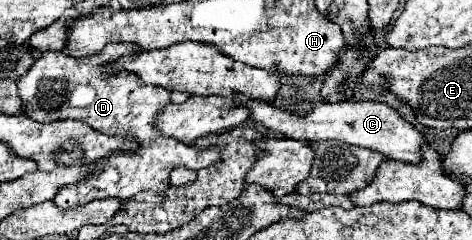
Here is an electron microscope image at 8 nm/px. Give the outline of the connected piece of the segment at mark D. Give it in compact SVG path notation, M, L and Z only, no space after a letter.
M63 51L43 53L21 77L21 81L17 81L19 97L25 103L25 115L39 123L63 119L83 121L105 135L115 133L119 137L133 137L141 143L141 149L125 155L113 155L113 167L93 171L77 185L65 185L65 189L61 189L61 193L53 199L57 207L79 207L107 197L131 199L147 189L165 191L169 187L169 173L175 165L185 165L198 171L219 161L221 154L217 147L197 151L181 141L173 141L171 137L157 133L155 115L169 103L171 93L167 89L149 87L137 81L137 75L125 71L111 75L109 81L103 81L103 73L99 71L101 65L87 61L95 61L95 57L75 59L67 57Z

